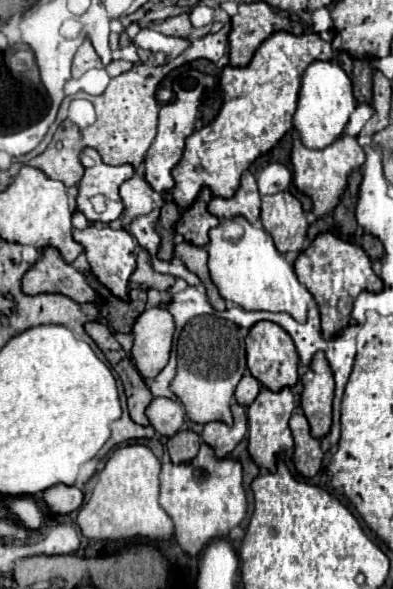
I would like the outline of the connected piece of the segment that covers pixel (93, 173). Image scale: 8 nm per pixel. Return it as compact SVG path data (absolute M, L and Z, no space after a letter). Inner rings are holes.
M85 148L83 154L93 158L95 166L85 168L85 176L79 182L77 210L83 212L87 216L87 220L91 220L91 222L109 224L123 214L123 200L119 196L119 186L125 180L129 180L135 174L135 170L131 164L123 164L123 166L103 164L101 156L93 148ZM95 194L103 194L107 198L107 210L103 214L97 214L89 202L89 198Z

